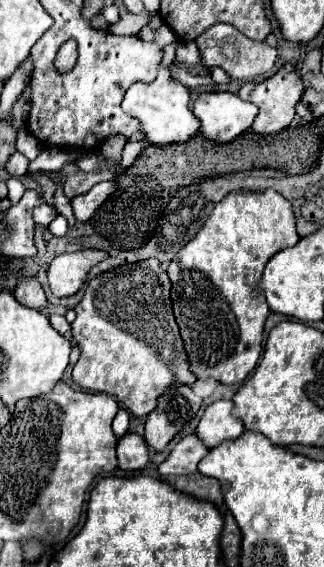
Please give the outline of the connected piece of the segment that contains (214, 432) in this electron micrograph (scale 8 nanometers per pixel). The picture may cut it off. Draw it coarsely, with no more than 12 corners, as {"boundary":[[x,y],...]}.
{"boundary":[[232,400],[204,410],[196,434],[208,448],[234,440],[244,424]]}

